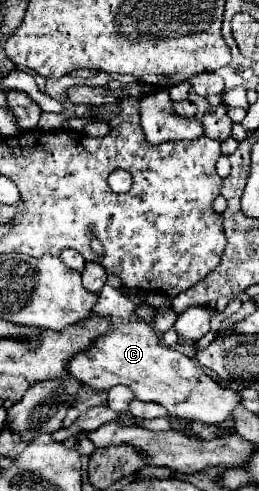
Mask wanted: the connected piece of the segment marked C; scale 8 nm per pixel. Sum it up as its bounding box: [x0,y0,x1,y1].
[66,286,242,426]

